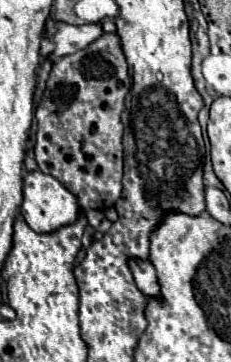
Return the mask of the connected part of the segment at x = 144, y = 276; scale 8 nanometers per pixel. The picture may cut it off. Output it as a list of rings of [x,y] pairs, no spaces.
[[[141,259],[129,261],[129,267],[131,267],[131,273],[133,273],[135,283],[141,289],[141,293],[145,293],[147,297],[159,299],[159,281],[157,281],[155,267],[149,261],[141,261]]]

